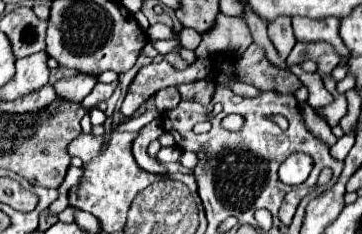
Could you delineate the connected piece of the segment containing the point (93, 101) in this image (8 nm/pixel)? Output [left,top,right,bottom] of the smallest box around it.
[81,83,117,111]

